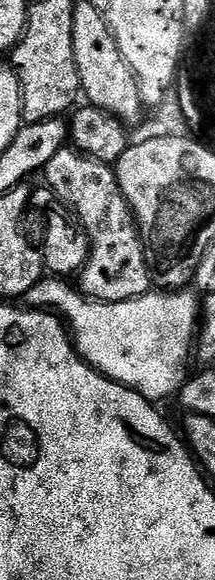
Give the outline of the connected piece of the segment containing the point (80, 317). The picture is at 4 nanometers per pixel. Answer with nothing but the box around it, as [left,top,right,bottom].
[25,277,199,405]

